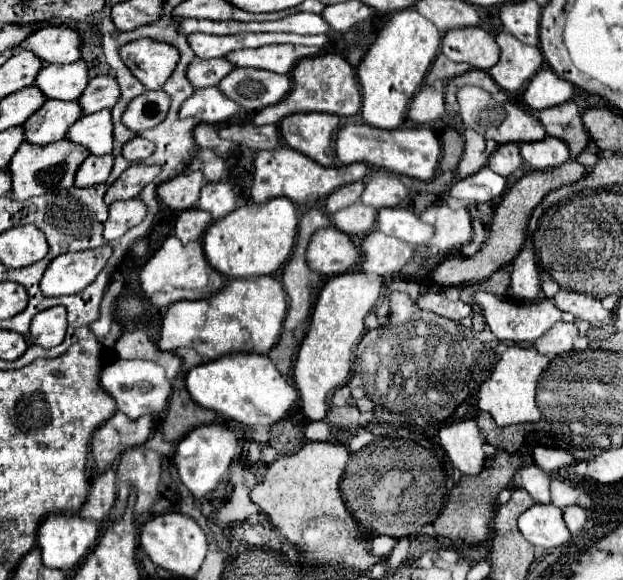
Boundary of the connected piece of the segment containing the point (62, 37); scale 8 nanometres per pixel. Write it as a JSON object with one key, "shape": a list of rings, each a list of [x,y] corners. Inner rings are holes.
{"shape":[[[46,25],[34,31],[20,49],[30,49],[42,57],[46,63],[72,63],[80,59],[80,45],[82,45],[82,35],[76,29],[58,25]]]}

